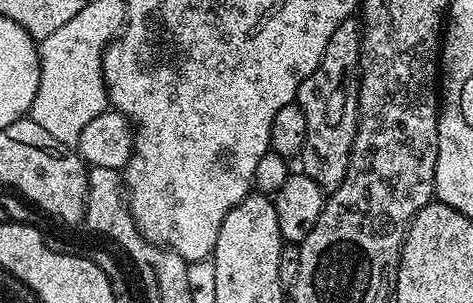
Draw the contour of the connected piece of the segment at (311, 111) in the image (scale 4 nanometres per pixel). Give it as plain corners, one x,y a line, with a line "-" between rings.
356,18
342,21
339,29
331,33
331,41
327,41
327,49
323,49
323,57
315,73
311,73
311,77
307,77
297,90
295,102
303,109
303,117
307,117
307,141
299,156
300,170
326,193
337,191
339,185
343,185
357,132
362,30
362,24

